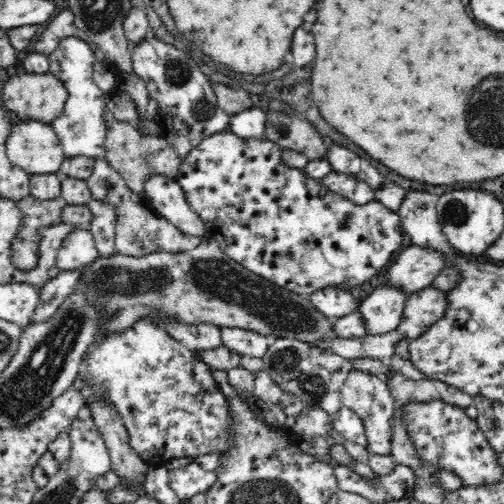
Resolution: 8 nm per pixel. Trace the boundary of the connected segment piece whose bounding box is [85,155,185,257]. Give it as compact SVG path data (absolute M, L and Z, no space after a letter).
M105 155L95 159L92 174L85 181L92 199L110 205L116 213L116 226L114 226L116 254L143 257L156 251L174 255L182 252L182 240L185 234L159 214L144 190L138 193L130 190L120 173L106 161Z

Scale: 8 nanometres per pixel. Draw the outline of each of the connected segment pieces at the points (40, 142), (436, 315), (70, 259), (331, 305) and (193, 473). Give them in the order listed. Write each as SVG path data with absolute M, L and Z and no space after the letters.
M12 117L11 122L12 130L4 142L11 163L24 169L29 175L38 173L57 174L66 156L51 123L19 117Z
M434 286L423 289L410 295L397 328L408 341L428 332L448 310L448 292Z
M76 226L72 232L68 232L56 251L55 257L55 266L61 270L89 266L98 259L93 234L88 227Z
M320 288L307 298L324 316L332 319L346 316L358 307L357 300L354 300L346 288Z
M196 460L185 467L168 471L170 489L179 496L179 500L190 501L194 495L206 494L216 482L217 473L206 472L200 467L201 461Z

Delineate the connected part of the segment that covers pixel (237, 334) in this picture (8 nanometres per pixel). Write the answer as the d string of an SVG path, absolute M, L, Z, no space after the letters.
M221 327L221 337L226 348L230 348L232 352L243 354L244 357L262 358L270 346L267 336L241 328Z

